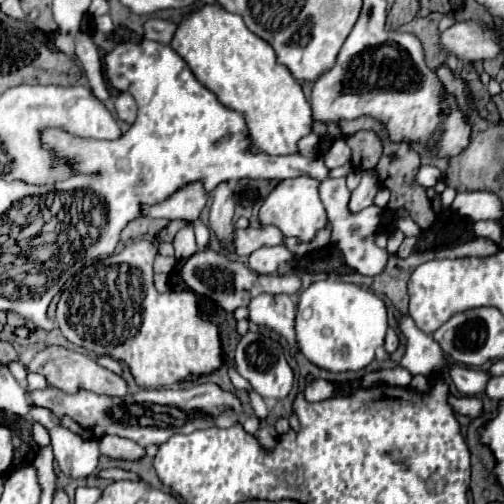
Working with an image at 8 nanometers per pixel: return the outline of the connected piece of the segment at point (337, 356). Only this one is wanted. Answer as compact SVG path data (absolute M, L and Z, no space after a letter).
M317 281L299 297L295 317L297 345L301 353L317 367L333 373L361 371L375 359L375 351L383 345L387 333L385 303L369 289L353 283Z

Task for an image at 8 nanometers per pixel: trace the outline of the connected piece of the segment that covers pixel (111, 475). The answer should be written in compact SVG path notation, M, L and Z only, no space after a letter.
M101 469L101 471L97 471L97 477L99 479L111 479L111 481L115 481L115 479L135 479L137 475L135 473L129 473L129 471L123 471L123 469Z

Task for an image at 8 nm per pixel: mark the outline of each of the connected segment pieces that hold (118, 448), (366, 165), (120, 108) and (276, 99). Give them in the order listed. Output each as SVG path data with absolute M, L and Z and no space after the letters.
M103 435L99 439L99 449L107 457L115 459L139 459L145 455L145 449L133 443L131 439L123 439L119 435Z
M357 131L355 135L349 135L345 141L353 151L351 161L357 171L373 169L377 165L383 145L381 145L381 139L373 131Z
M121 93L117 99L115 99L115 111L117 111L117 117L125 123L133 123L135 117L137 117L137 105L135 105L135 99L131 93Z
M205 3L203 7L183 15L177 23L173 39L169 43L173 51L177 51L185 63L191 67L193 75L217 95L217 99L229 109L245 113L249 137L253 141L253 151L265 151L269 155L289 155L297 153L297 141L311 133L311 107L301 91L301 85L287 71L287 67L277 63L277 55L271 45L259 39L255 33L247 29L241 15L229 13L221 3Z

